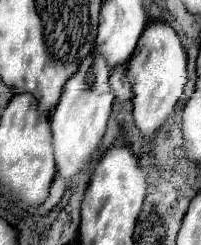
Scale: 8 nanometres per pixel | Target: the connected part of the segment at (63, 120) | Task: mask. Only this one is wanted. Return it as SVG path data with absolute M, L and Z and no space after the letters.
M98 50L90 52L88 58L80 62L78 72L66 82L64 92L60 96L58 106L52 112L52 138L54 138L54 156L56 156L56 168L62 178L72 178L80 170L84 170L90 162L90 156L98 148L106 122L112 110L114 94L108 84L110 68L106 64L106 58L100 56Z

